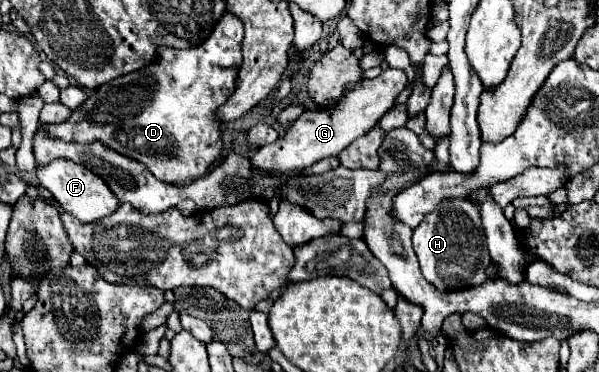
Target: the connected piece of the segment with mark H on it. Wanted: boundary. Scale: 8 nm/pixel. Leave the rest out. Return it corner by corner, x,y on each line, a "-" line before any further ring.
447,199
441,203
441,209
435,209
431,215
427,215
419,227
413,229
413,247
421,265
421,273
437,291
461,291
467,287
477,287
487,281
485,269
489,267
491,259
487,255
487,243
485,243
485,231
479,217
477,207
467,199

